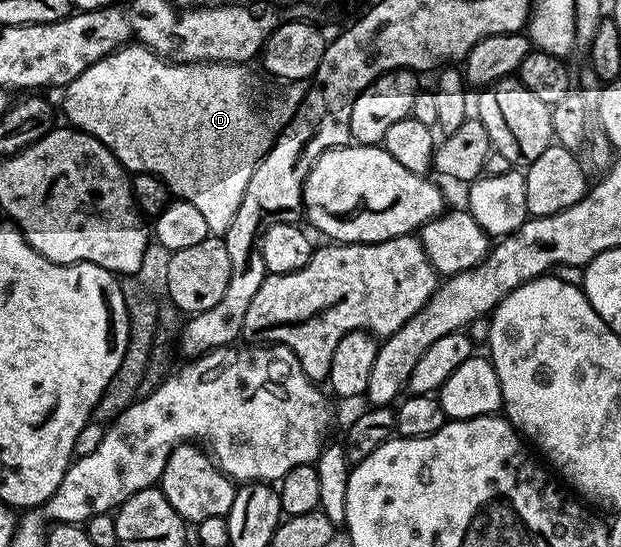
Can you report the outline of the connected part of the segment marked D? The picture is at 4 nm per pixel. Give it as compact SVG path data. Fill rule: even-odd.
M135 42L126 44L122 48L117 48L106 58L94 62L90 70L82 70L74 82L70 82L63 89L64 92L64 112L68 115L67 123L73 128L80 129L81 132L90 134L98 138L116 156L116 160L129 173L135 174L145 172L154 174L163 184L168 187L169 193L175 199L185 200L194 204L195 209L199 209L209 227L211 235L223 237L226 230L230 230L230 222L234 222L234 214L238 214L238 206L242 206L242 194L246 194L246 186L250 183L250 174L258 166L258 162L270 150L270 146L276 140L276 135L294 118L298 106L304 101L306 91L305 85L300 82L292 82L284 88L272 101L268 108L260 105L260 100L256 97L256 88L252 85L252 76L249 69L243 64L223 64L222 62L198 62L197 64L171 64L168 60L163 60L156 52L151 52L143 44Z

